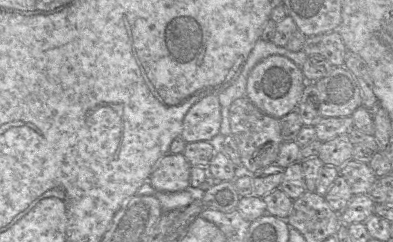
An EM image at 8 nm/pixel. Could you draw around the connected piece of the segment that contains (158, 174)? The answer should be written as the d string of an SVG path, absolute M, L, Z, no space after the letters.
M167 153L153 169L149 182L159 192L178 192L189 189L191 167L183 153Z

